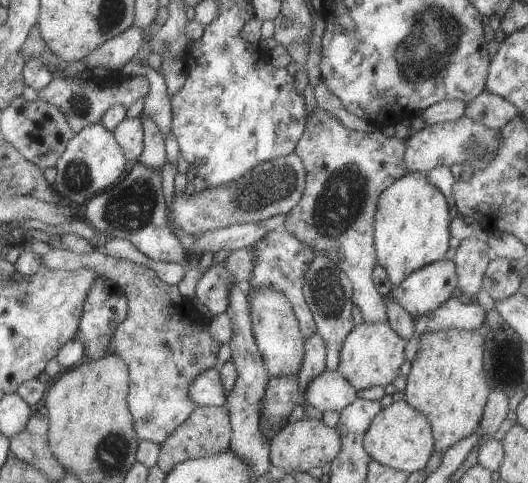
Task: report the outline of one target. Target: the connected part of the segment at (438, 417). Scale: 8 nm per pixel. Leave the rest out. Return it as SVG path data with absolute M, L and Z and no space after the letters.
M474 330L427 331L418 336L417 352L410 362L410 371L406 375L404 401L424 414L429 421L435 451L444 452L458 440L473 433L479 424L487 395L491 391L483 368L483 345L484 336Z

